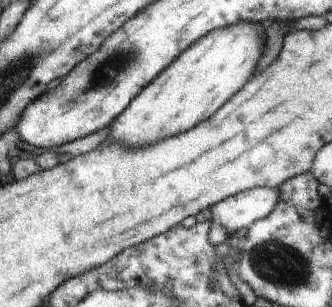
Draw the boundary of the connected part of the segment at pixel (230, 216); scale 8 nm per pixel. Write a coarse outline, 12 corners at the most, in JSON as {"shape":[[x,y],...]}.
{"shape":[[257,187],[218,202],[211,222],[228,234],[250,228],[279,201],[278,188]]}

